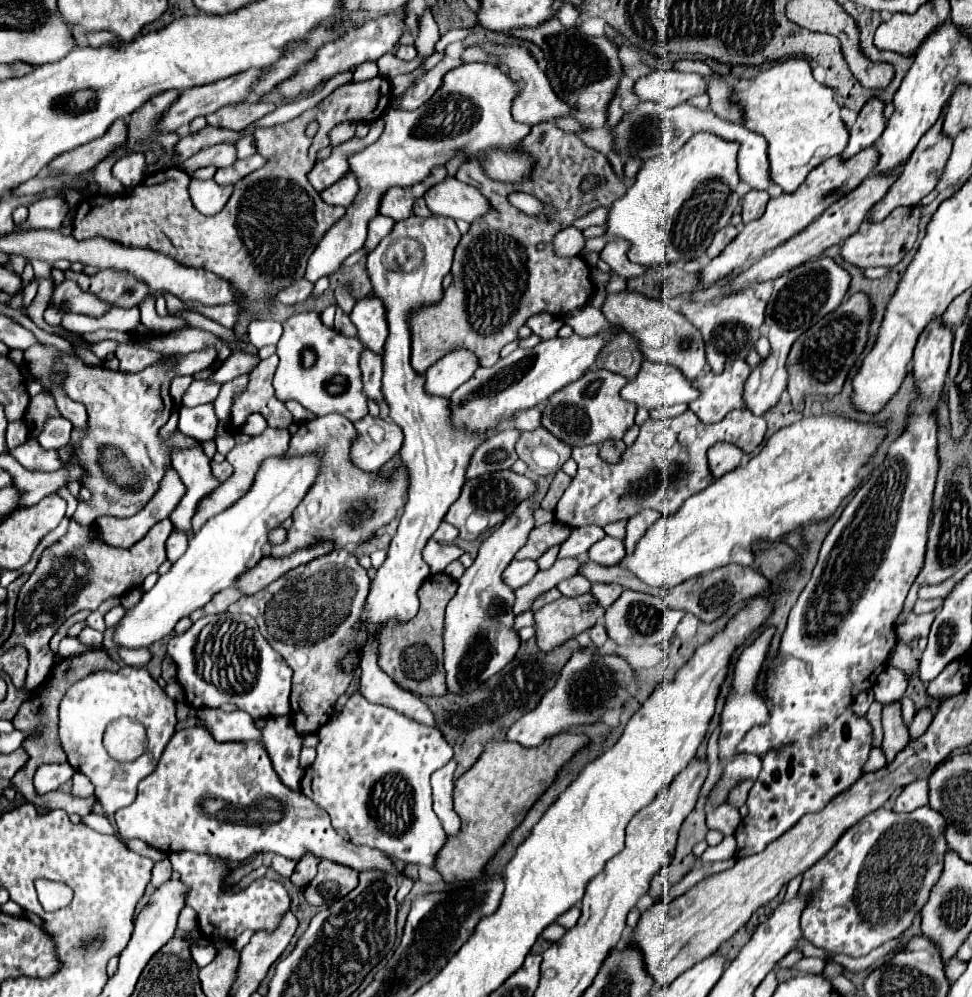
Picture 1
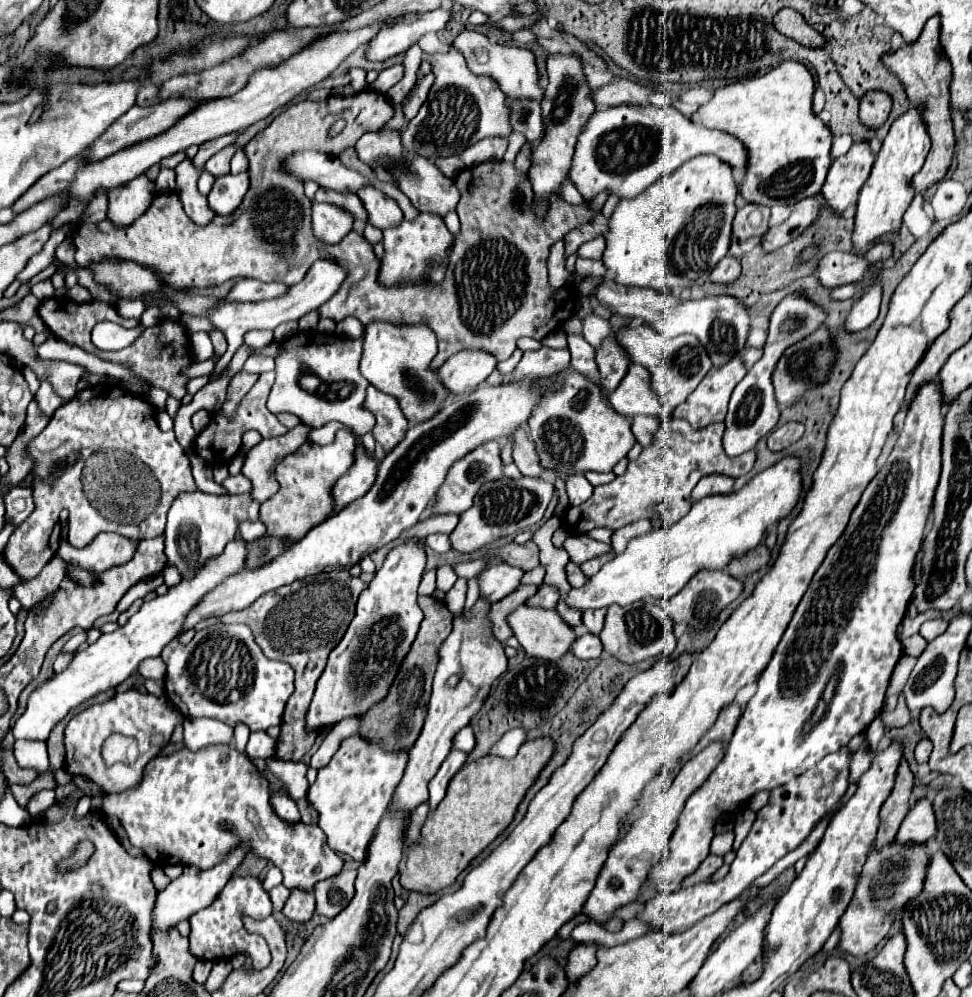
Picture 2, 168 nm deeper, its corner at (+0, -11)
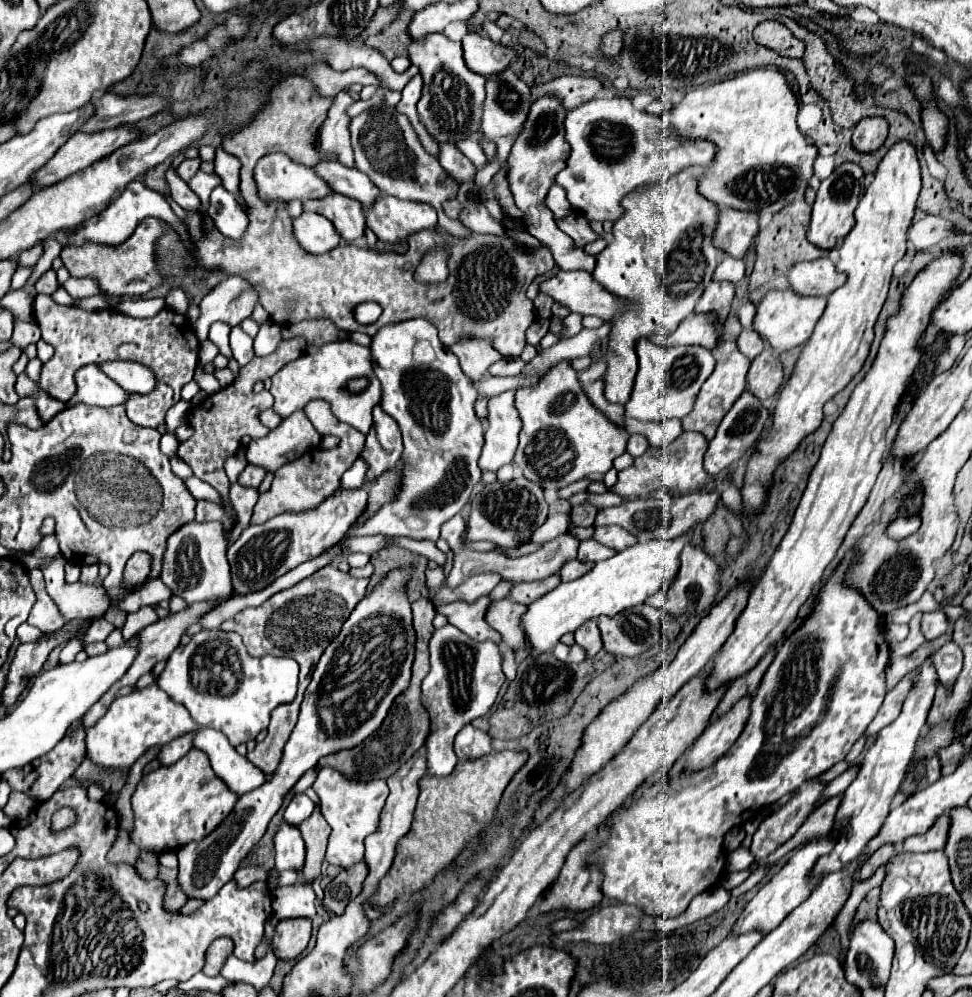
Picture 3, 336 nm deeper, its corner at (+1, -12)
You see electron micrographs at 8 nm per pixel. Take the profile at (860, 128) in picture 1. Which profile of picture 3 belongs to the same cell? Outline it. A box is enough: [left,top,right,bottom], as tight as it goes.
[807,162,865,248]

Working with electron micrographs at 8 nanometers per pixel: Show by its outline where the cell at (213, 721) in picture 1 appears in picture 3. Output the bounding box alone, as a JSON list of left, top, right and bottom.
[157,734,193,764]

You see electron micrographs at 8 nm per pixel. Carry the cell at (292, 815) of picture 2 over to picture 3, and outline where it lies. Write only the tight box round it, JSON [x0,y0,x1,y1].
[275,820,305,872]

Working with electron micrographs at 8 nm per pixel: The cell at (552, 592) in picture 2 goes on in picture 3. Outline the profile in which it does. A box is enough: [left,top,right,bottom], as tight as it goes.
[511,576,561,604]

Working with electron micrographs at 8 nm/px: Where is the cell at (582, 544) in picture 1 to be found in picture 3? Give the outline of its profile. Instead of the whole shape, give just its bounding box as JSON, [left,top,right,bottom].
[577,540,615,562]

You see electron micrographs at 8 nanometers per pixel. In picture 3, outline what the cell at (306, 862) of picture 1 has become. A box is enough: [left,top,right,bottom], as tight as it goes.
[273,918,313,960]

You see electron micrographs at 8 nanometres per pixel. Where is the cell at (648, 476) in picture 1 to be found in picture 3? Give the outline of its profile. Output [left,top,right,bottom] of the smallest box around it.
[611,432,713,498]

